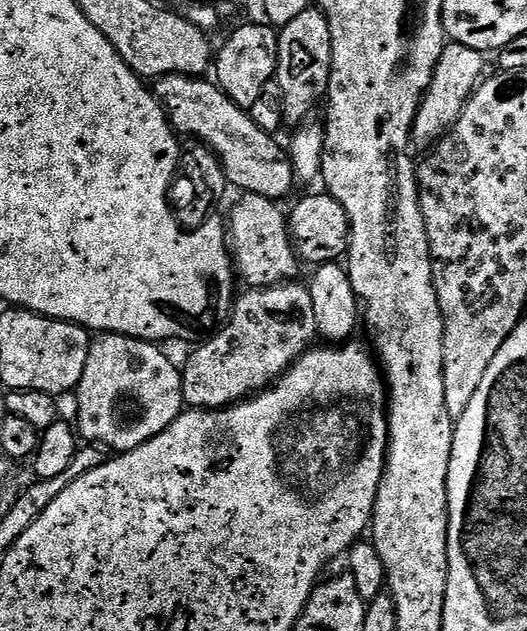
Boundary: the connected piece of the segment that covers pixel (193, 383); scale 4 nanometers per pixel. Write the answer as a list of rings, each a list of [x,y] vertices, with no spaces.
[[[281,282],[269,288],[248,288],[245,293],[245,296],[235,297],[227,319],[203,341],[205,344],[201,348],[194,349],[192,357],[182,364],[182,390],[185,405],[189,409],[228,408],[263,392],[265,388],[275,384],[295,360],[299,360],[313,347],[312,339],[317,339],[314,301],[310,299],[307,283]]]

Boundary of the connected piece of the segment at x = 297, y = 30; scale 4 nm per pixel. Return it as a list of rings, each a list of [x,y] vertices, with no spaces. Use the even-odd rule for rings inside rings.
[[[319,7],[303,10],[298,18],[279,29],[278,66],[276,82],[281,87],[283,119],[292,126],[300,126],[309,119],[316,103],[328,95],[328,83],[332,77],[332,39],[328,19]]]

